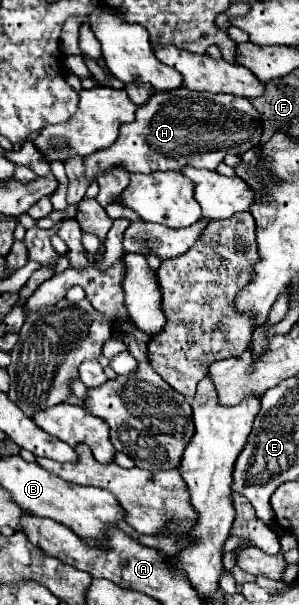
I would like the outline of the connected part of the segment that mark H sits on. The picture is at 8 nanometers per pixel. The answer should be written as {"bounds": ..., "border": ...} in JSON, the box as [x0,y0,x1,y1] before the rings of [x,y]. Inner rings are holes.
{"bounds":[85,87,261,181],"border":[[[177,87],[171,91],[153,91],[147,103],[137,107],[135,115],[137,119],[133,123],[123,123],[119,139],[111,147],[107,147],[107,151],[99,151],[99,155],[91,155],[91,159],[85,159],[87,177],[91,181],[95,181],[95,175],[99,171],[105,171],[115,165],[125,167],[129,173],[167,171],[167,169],[179,169],[185,165],[213,171],[227,153],[241,155],[247,149],[261,143],[259,113],[251,107],[251,103],[245,97],[237,97],[237,95],[203,93],[203,91],[191,91],[187,87]]]}

